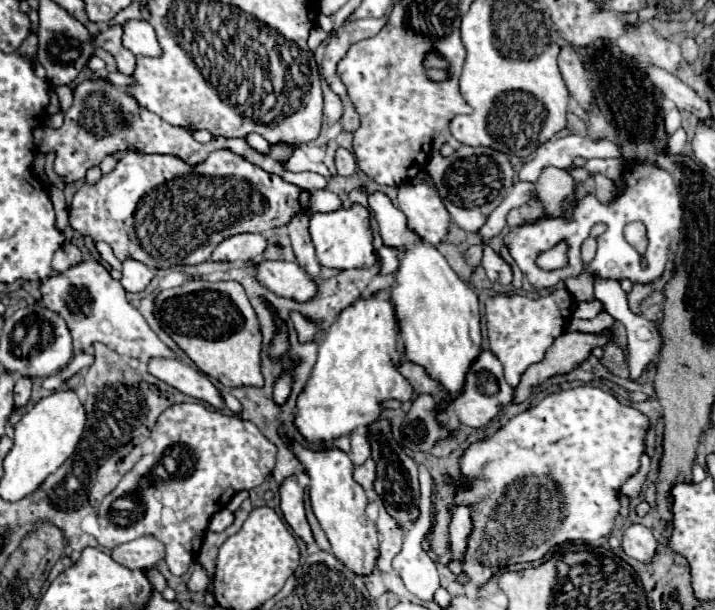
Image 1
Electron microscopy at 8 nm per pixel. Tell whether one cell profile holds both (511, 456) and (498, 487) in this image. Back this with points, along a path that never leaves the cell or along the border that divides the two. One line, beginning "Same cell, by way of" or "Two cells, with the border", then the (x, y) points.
Same cell, by way of (502, 472)

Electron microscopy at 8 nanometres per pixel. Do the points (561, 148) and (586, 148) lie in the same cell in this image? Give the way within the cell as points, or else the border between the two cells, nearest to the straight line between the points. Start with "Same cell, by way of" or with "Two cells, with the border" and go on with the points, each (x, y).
Same cell, by way of (572, 146)

